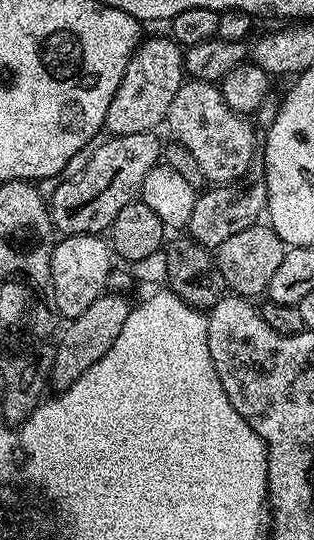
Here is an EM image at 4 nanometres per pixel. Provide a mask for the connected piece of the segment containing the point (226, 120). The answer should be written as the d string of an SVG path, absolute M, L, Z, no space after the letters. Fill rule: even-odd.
M184 80L177 95L173 95L173 103L169 103L165 125L171 128L171 137L187 147L197 159L197 165L208 182L228 185L230 181L244 177L256 160L257 130L254 124L225 103L223 92L216 82Z

